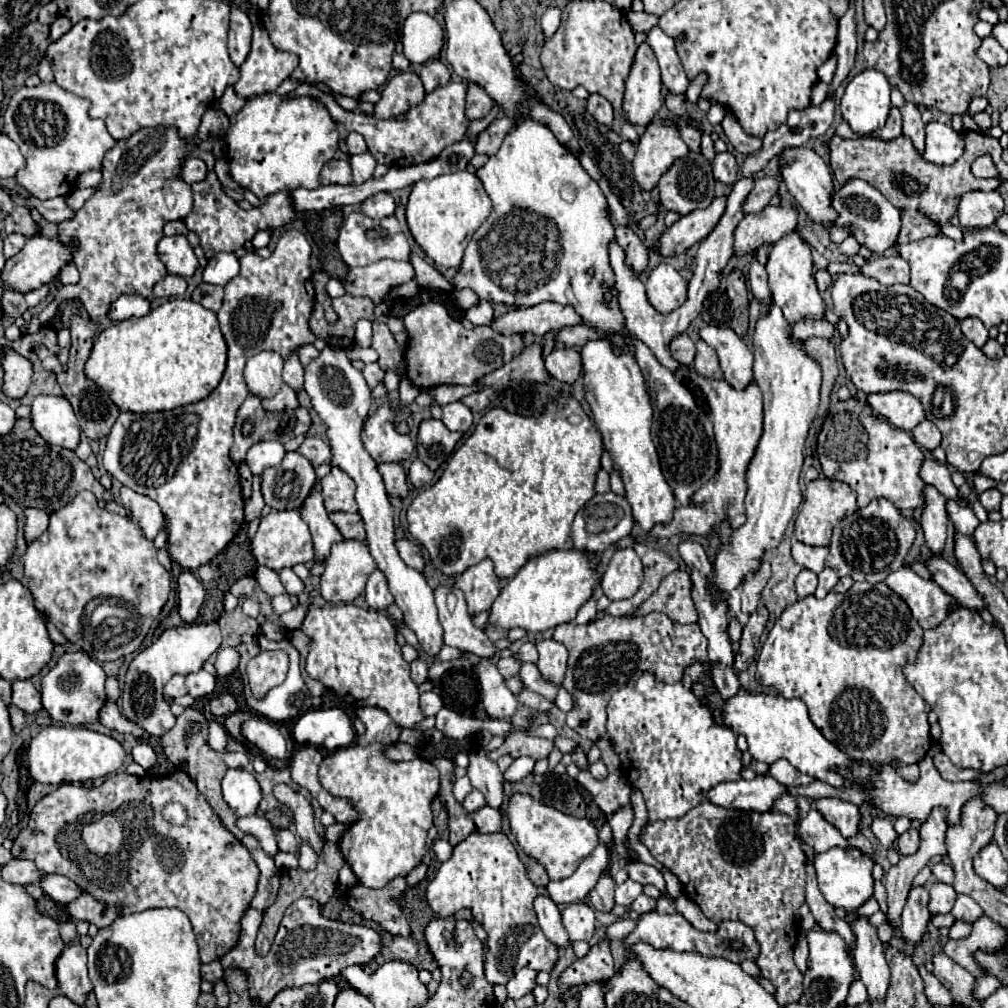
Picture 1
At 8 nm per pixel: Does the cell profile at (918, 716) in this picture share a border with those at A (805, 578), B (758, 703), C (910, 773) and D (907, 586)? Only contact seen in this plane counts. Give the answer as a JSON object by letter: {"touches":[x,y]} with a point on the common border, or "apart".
{"A":{"touches":[806,596]},"B":{"touches":[816,727]},"C":{"touches":[901,763]},"D":{"touches":[906,604]}}

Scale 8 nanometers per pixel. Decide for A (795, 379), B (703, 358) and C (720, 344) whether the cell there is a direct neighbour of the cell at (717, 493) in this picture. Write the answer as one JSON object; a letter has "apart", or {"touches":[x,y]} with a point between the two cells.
{"A":{"touches":[748,464]},"B":{"touches":[705,377]},"C":{"touches":[735,387]}}

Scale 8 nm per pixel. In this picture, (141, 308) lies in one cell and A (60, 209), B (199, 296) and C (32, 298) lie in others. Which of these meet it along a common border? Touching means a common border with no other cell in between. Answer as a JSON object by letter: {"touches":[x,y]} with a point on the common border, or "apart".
{"A":"apart","B":"apart","C":"apart"}

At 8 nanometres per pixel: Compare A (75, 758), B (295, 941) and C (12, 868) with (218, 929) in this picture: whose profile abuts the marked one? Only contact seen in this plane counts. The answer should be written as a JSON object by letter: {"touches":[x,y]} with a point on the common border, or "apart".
{"A":{"touches":[69,782]},"B":{"touches":[239,933]},"C":{"touches":[32,861]}}

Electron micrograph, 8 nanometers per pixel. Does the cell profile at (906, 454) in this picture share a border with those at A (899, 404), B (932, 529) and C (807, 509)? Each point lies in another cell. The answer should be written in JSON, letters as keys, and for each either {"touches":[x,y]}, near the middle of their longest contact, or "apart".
{"A":{"touches":[887,419]},"B":{"touches":[922,495]},"C":{"touches":[848,485]}}

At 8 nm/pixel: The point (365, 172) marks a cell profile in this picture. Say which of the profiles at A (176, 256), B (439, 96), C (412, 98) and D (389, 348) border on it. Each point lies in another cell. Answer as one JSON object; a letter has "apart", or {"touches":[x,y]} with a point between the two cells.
{"A":"apart","B":{"touches":[373,156]},"C":"apart","D":"apart"}

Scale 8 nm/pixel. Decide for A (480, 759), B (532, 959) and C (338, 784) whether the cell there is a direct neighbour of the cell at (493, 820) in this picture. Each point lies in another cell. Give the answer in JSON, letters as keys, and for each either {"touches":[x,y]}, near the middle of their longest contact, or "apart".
{"A":{"touches":[492,807]},"B":{"touches":[476,832]},"C":{"touches":[439,777]}}

